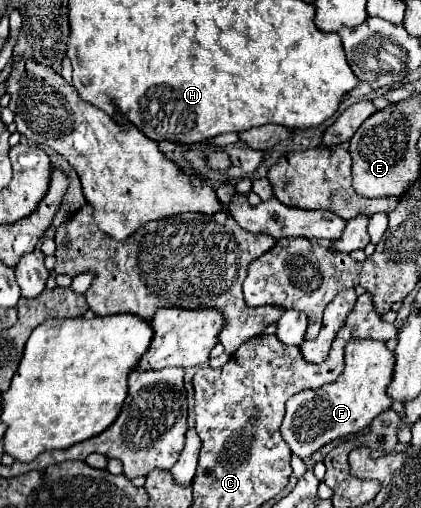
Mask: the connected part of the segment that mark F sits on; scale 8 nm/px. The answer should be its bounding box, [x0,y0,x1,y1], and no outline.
[280,339,392,459]

